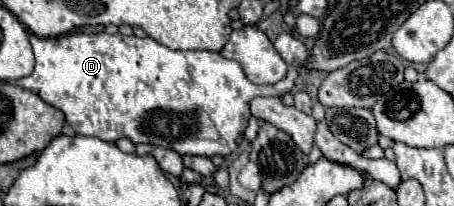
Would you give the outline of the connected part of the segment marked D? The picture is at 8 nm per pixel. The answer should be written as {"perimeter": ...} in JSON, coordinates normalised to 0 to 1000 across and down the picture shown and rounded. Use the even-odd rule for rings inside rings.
{"perimeter":[[[163,160],[132,180],[66,170],[79,277],[79,325],[66,374],[48,374],[35,413],[75,442],[106,510],[132,529],[145,587],[172,655],[203,655],[251,694],[269,665],[295,704],[335,694],[388,733],[392,752],[511,752],[537,675],[537,626],[551,578],[551,490],[568,461],[626,471],[643,442],[656,330],[639,325],[634,364],[604,413],[559,413],[542,383],[529,306],[493,286],[471,248],[379,248],[348,199],[322,180],[278,180],[269,160]]]}

